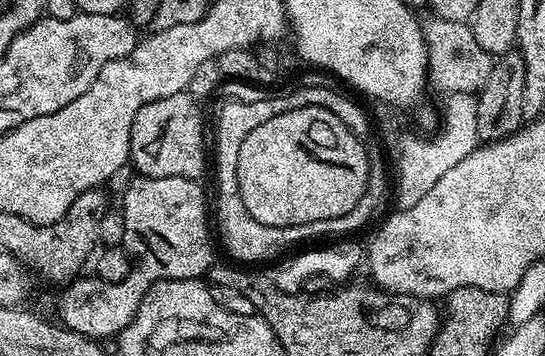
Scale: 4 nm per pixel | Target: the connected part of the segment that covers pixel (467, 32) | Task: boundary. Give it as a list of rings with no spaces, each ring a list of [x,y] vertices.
[[[430,16],[430,19],[425,19],[421,23],[421,28],[427,44],[429,83],[449,95],[479,93],[490,78],[490,70],[495,64],[495,59],[478,44],[471,25],[463,20]]]

